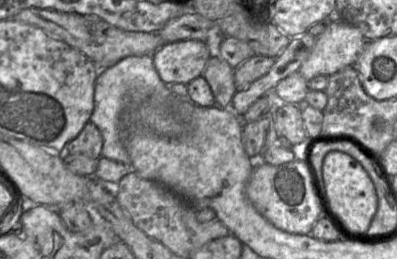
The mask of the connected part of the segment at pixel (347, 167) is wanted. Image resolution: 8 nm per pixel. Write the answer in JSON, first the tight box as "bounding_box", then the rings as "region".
{"bounding_box":[319,151,378,234],"region":[[[332,151],[322,161],[319,178],[327,194],[328,206],[344,228],[356,234],[367,233],[377,211],[378,198],[373,181],[361,164],[346,153]]]}

